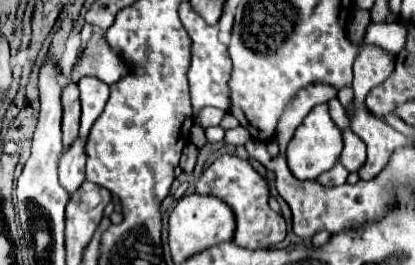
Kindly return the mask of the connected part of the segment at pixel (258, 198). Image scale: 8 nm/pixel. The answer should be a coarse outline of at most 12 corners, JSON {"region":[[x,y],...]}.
{"region":[[236,155],[198,179],[236,213],[234,243],[272,247],[286,221],[268,205],[268,181]]}

